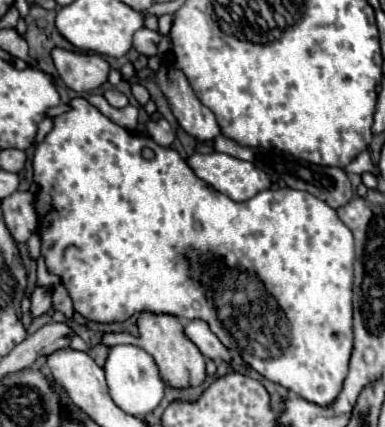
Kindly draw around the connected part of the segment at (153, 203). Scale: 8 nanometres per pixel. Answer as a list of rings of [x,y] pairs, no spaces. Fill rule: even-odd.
[[[74,98],[70,102],[72,110],[54,118],[52,132],[44,138],[42,144],[36,146],[32,164],[34,164],[34,182],[40,186],[36,196],[36,210],[42,234],[42,256],[46,258],[48,270],[58,274],[64,286],[70,292],[74,308],[88,320],[94,322],[116,322],[126,320],[132,314],[142,310],[150,310],[152,314],[178,314],[178,318],[200,318],[210,324],[210,330],[218,336],[218,340],[230,350],[238,352],[246,364],[250,364],[264,378],[292,390],[300,398],[314,402],[318,406],[330,406],[344,384],[348,374],[348,362],[354,348],[354,332],[352,332],[352,282],[354,282],[354,238],[348,226],[338,218],[336,210],[326,206],[326,202],[314,198],[312,194],[280,188],[280,190],[264,190],[254,198],[244,202],[234,202],[226,194],[214,190],[206,182],[202,182],[190,166],[180,158],[180,154],[172,148],[158,146],[150,136],[142,136],[136,132],[128,132],[114,122],[110,122],[104,114],[100,114],[86,98]],[[150,148],[152,158],[142,158],[142,150]]]

